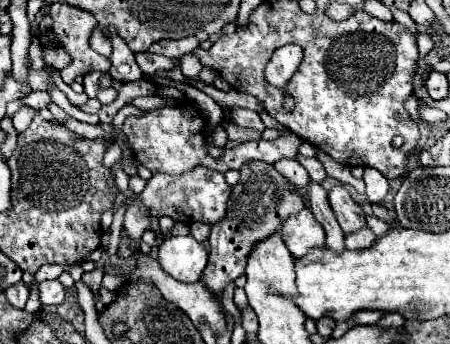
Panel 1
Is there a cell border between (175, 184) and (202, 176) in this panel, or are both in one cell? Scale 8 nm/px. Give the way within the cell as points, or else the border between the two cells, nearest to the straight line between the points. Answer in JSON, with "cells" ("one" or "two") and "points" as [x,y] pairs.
{"cells":"one","points":[[188,182]]}

